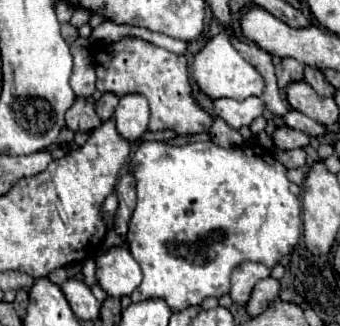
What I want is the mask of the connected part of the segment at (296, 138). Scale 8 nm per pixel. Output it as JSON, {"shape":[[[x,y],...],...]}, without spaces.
{"shape":[[[279,126],[279,128],[275,128],[275,132],[273,132],[273,142],[275,142],[275,146],[279,146],[279,148],[283,148],[283,150],[305,148],[307,144],[311,144],[311,140],[313,140],[311,134],[305,134],[305,132],[287,128],[287,126]]]}

